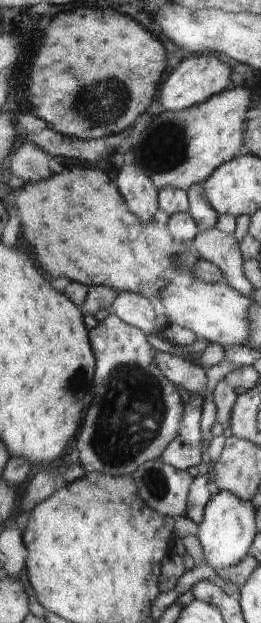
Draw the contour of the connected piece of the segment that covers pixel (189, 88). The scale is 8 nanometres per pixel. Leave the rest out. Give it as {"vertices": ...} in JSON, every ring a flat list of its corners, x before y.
{"vertices":[[198,54,190,56,180,62,180,66,168,76,168,82,164,82,164,94,162,94,162,104,166,110,182,110,200,103,206,102,210,96,222,92,226,88,226,82,230,86,230,66,218,60,214,54]]}

